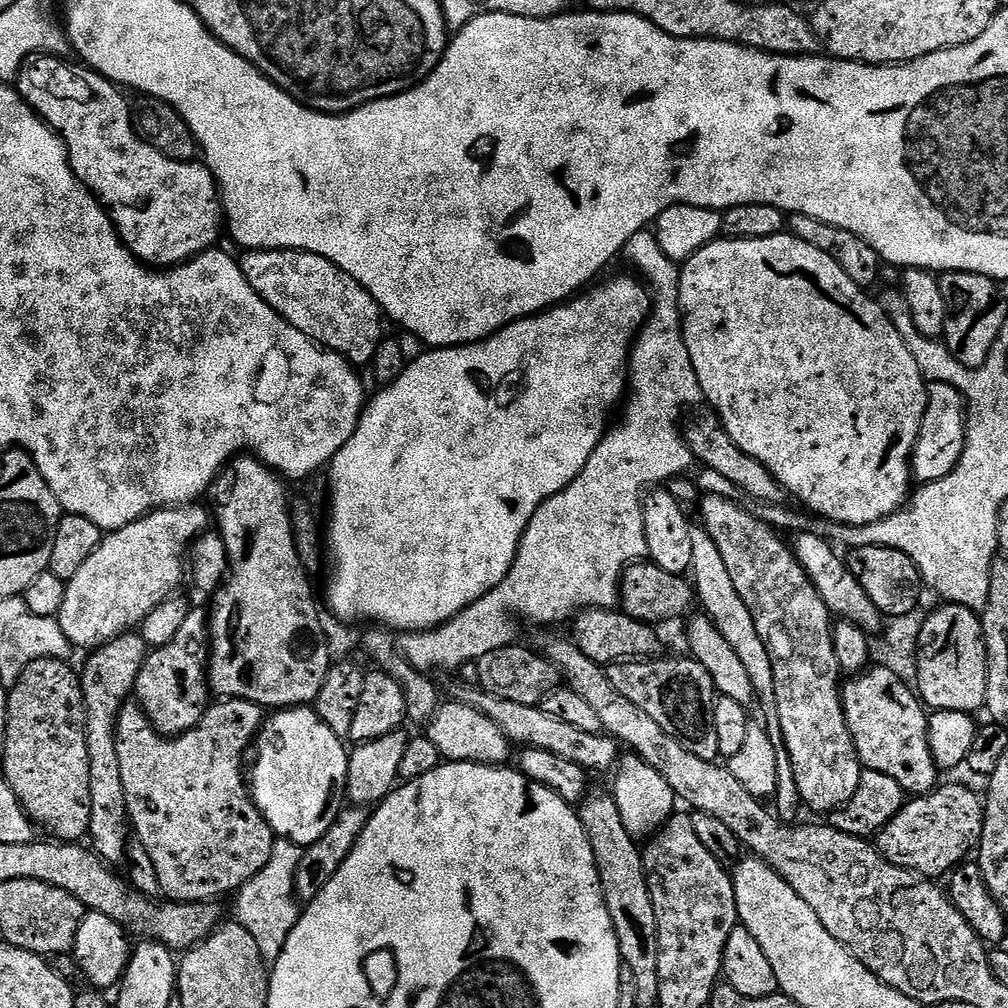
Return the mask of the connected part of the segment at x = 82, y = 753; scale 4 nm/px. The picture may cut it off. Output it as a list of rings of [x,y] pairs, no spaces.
[[[42,658],[38,662],[30,662],[26,670],[18,678],[18,682],[12,687],[8,694],[8,721],[6,722],[6,738],[2,741],[4,748],[4,772],[2,779],[8,783],[10,790],[18,798],[18,802],[24,808],[29,820],[33,824],[44,828],[49,837],[60,842],[80,842],[88,835],[90,826],[90,754],[86,750],[86,714],[84,713],[84,691],[80,689],[80,677],[77,669],[71,668],[71,663],[63,660],[51,660]]]

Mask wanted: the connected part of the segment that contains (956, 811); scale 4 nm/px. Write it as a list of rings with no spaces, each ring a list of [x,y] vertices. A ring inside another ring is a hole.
[[[964,784],[937,787],[927,796],[909,799],[904,809],[882,831],[876,833],[876,851],[899,868],[917,872],[921,878],[947,877],[969,859],[968,851],[980,843],[984,829],[984,802]]]

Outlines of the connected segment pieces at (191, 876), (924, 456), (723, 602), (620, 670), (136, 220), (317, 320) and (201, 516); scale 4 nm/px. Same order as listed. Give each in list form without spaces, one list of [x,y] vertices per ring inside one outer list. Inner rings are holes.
[[[224,698],[216,703],[213,703],[204,711],[204,717],[200,719],[198,726],[194,726],[189,732],[183,732],[181,736],[171,738],[161,736],[155,726],[148,721],[146,713],[135,702],[125,703],[124,707],[120,709],[120,717],[116,720],[118,762],[122,769],[122,790],[126,794],[126,806],[128,807],[131,831],[134,833],[135,839],[140,840],[142,846],[146,846],[146,851],[154,861],[154,870],[158,873],[161,893],[169,901],[181,904],[216,902],[221,899],[219,896],[224,896],[227,892],[229,894],[235,893],[250,878],[254,878],[254,874],[258,874],[258,870],[262,870],[262,866],[266,866],[266,862],[270,862],[270,854],[272,853],[272,845],[274,843],[272,828],[252,800],[252,793],[249,785],[246,783],[246,764],[244,768],[244,751],[248,747],[251,749],[254,744],[254,738],[259,737],[260,729],[266,723],[265,709],[249,700],[229,700]]]
[[[946,382],[928,384],[928,401],[918,430],[916,445],[912,447],[910,469],[913,481],[923,486],[946,478],[962,460],[965,442],[966,401],[956,388]]]
[[[694,526],[691,530],[690,542],[693,543],[693,557],[691,559],[690,574],[697,603],[703,608],[703,613],[714,622],[715,628],[722,638],[734,649],[749,675],[750,684],[755,690],[754,698],[758,712],[753,713],[753,721],[760,729],[765,729],[768,737],[773,740],[780,739],[781,719],[778,718],[776,679],[774,678],[773,662],[754,625],[753,615],[742,601],[741,595],[730,579],[730,572],[726,569],[726,562],[718,551],[718,546],[710,538],[702,526]]]
[[[691,658],[660,659],[607,665],[610,686],[614,686],[622,698],[630,698],[638,710],[646,710],[646,714],[662,726],[664,733],[687,752],[703,760],[715,761],[720,756],[718,734],[714,731],[714,702],[718,693],[710,674],[706,674],[703,666]]]
[[[41,54],[39,56],[31,56],[20,68],[18,77],[18,91],[24,101],[29,104],[35,112],[44,120],[45,124],[56,133],[64,142],[64,149],[68,152],[68,161],[74,170],[76,177],[84,183],[85,188],[89,188],[95,194],[100,205],[103,206],[108,217],[112,219],[112,223],[116,225],[116,230],[120,234],[120,239],[124,241],[124,245],[132,251],[133,254],[144,264],[155,266],[157,269],[163,270],[171,268],[178,264],[183,264],[186,260],[191,260],[197,256],[199,252],[209,251],[213,247],[212,244],[219,238],[220,232],[222,236],[222,205],[220,203],[220,189],[216,186],[216,180],[203,163],[185,162],[183,160],[171,160],[162,154],[158,154],[158,150],[154,150],[154,146],[150,146],[143,138],[132,129],[132,110],[129,101],[124,101],[124,96],[119,87],[113,84],[111,80],[106,79],[98,72],[93,72],[91,68],[83,63],[67,64],[67,59],[59,56],[50,56]]]
[[[293,248],[248,250],[243,255],[239,261],[246,282],[294,330],[306,334],[321,348],[337,352],[353,366],[371,365],[385,335],[380,325],[382,313],[375,298],[350,274],[318,254],[295,252]]]
[[[200,502],[194,504],[181,504],[178,508],[162,508],[158,512],[149,512],[143,520],[136,520],[132,524],[128,524],[124,528],[117,528],[115,532],[107,533],[107,535],[105,535],[103,539],[101,539],[100,545],[98,546],[98,550],[94,550],[94,554],[90,554],[90,558],[86,558],[85,564],[82,565],[82,570],[78,570],[78,574],[74,574],[74,578],[72,580],[67,581],[68,589],[66,590],[66,598],[62,598],[62,610],[60,611],[58,619],[60,621],[60,625],[62,626],[62,634],[66,634],[66,638],[69,640],[69,642],[72,643],[73,649],[80,650],[80,648],[88,648],[87,650],[92,650],[101,644],[109,644],[109,642],[111,642],[111,640],[113,640],[114,638],[118,638],[119,636],[131,633],[133,630],[139,629],[140,625],[144,623],[145,618],[149,616],[151,612],[158,607],[159,604],[164,603],[165,600],[169,599],[169,597],[171,597],[173,593],[175,593],[172,591],[174,591],[175,588],[178,587],[179,584],[182,583],[184,580],[184,560],[186,564],[186,557],[189,555],[190,545],[192,541],[195,540],[196,537],[202,535],[203,532],[209,531],[210,528],[209,509],[205,507],[205,505],[204,509],[202,505],[203,503]]]

